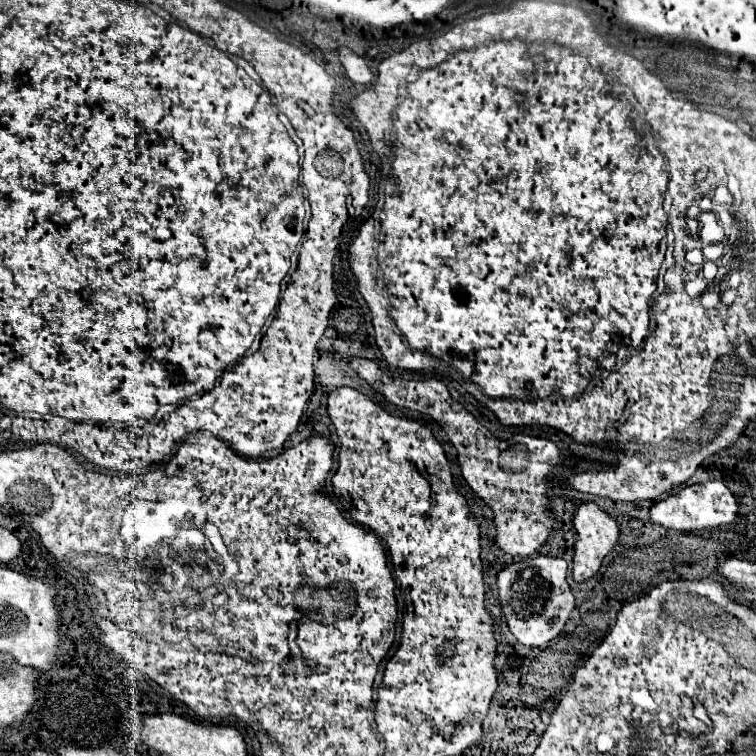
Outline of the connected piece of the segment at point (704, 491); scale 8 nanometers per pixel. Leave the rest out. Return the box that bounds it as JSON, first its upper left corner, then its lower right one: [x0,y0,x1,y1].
[649,481,737,531]

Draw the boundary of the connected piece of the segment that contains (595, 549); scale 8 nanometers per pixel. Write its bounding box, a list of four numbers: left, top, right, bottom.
[571,503,619,581]

